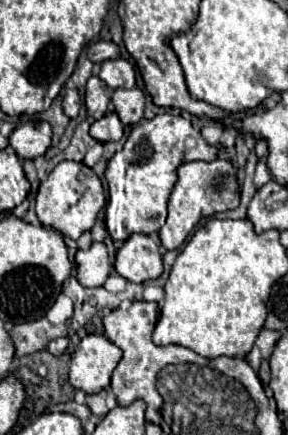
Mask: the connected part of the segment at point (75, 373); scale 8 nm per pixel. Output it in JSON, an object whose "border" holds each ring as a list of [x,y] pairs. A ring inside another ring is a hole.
{"border":[[[87,335],[69,361],[69,383],[87,395],[109,387],[111,373],[121,361],[121,349],[105,335]]]}

